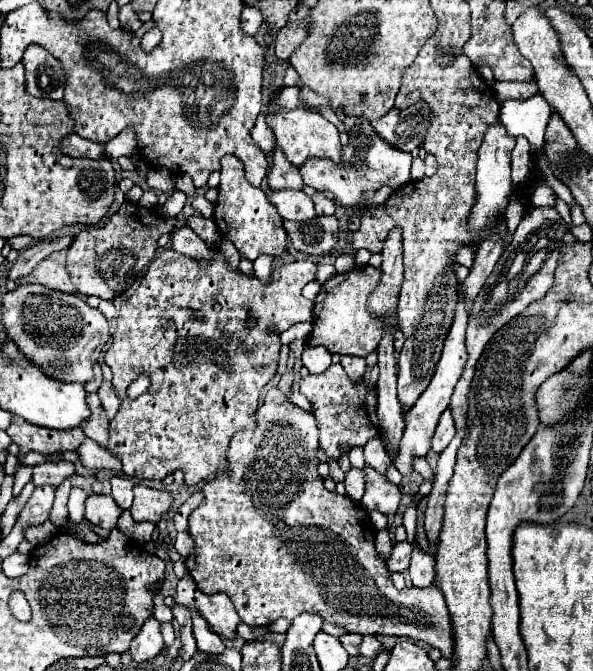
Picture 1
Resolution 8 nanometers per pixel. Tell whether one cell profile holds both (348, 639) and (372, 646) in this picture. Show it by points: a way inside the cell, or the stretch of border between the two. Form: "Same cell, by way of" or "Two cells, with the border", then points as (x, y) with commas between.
Two cells, with the border (360, 655), (359, 646), (361, 645), (361, 642), (363, 642), (364, 637)

